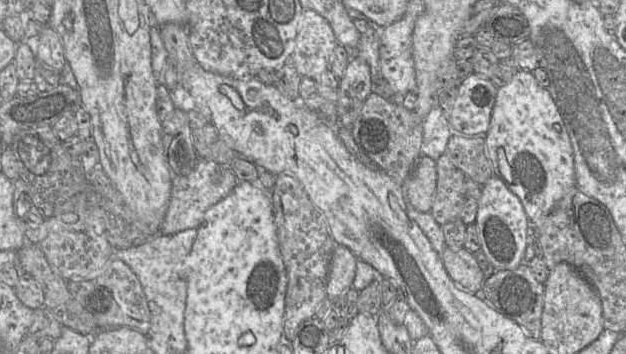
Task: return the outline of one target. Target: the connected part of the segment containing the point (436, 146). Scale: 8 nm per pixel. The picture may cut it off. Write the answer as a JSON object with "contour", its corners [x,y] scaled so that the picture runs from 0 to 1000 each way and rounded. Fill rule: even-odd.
{"contour":[[[695,297],[676,339],[674,438],[698,452],[712,429],[722,362],[706,305]]]}

